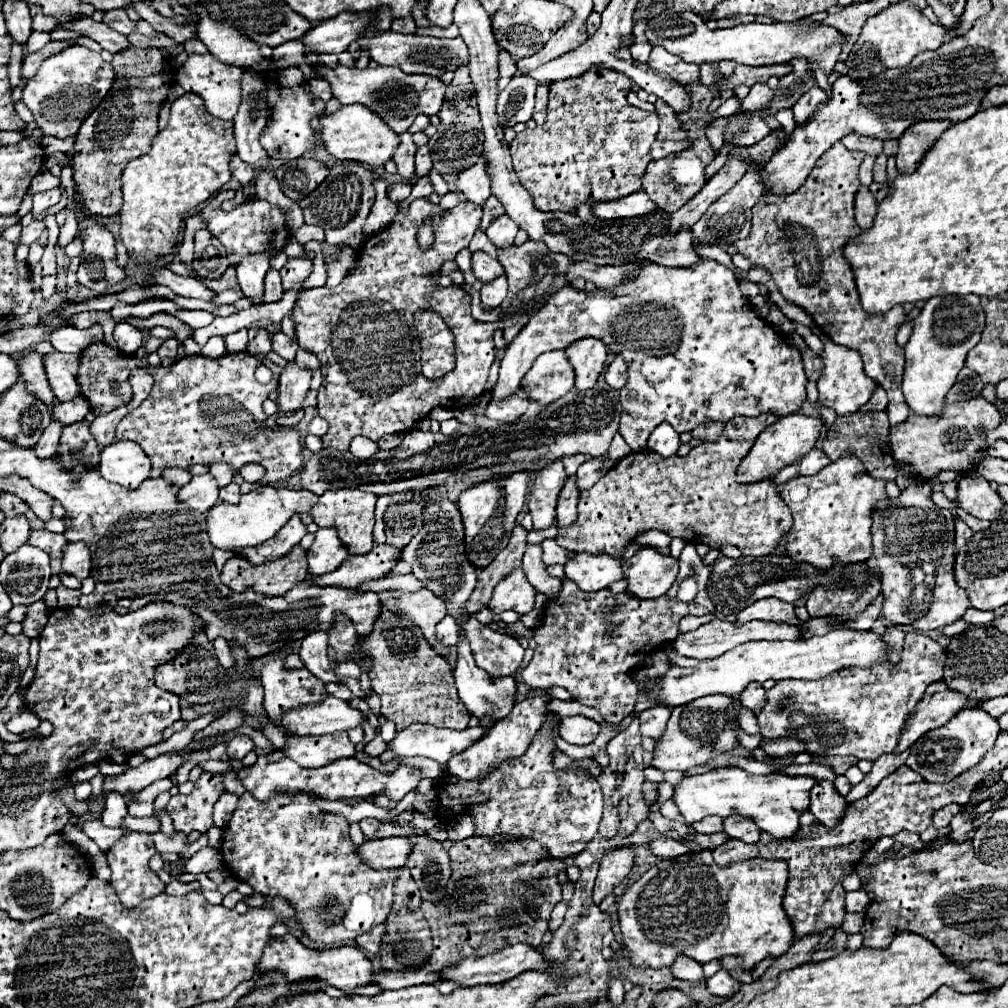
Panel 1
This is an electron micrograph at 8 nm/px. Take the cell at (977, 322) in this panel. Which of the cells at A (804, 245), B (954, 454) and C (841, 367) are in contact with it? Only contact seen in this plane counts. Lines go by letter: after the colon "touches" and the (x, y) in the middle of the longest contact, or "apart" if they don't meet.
A: touches (901, 382)
B: touches (929, 416)
C: apart

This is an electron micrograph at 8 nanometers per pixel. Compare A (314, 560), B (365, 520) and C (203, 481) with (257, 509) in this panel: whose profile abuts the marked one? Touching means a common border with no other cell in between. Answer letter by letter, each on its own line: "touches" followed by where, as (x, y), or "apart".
A: apart
B: touches (314, 504)
C: touches (212, 506)

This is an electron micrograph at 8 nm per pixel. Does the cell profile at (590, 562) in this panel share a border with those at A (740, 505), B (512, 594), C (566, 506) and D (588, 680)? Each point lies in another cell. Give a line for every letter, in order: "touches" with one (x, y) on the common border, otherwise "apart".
A: touches (598, 552)
B: apart
C: apart
D: touches (584, 590)

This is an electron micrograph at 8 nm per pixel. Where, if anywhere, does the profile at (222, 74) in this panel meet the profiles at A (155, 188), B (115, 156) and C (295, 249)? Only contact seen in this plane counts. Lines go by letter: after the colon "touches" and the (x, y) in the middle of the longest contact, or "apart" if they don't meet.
A: touches (206, 108)
B: touches (174, 75)
C: apart

